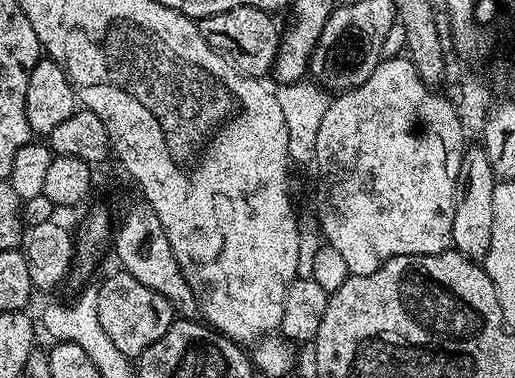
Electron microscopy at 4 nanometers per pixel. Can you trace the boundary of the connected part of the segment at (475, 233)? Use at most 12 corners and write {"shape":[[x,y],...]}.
{"shape":[[479,143],[463,150],[451,244],[482,262],[497,178]]}

